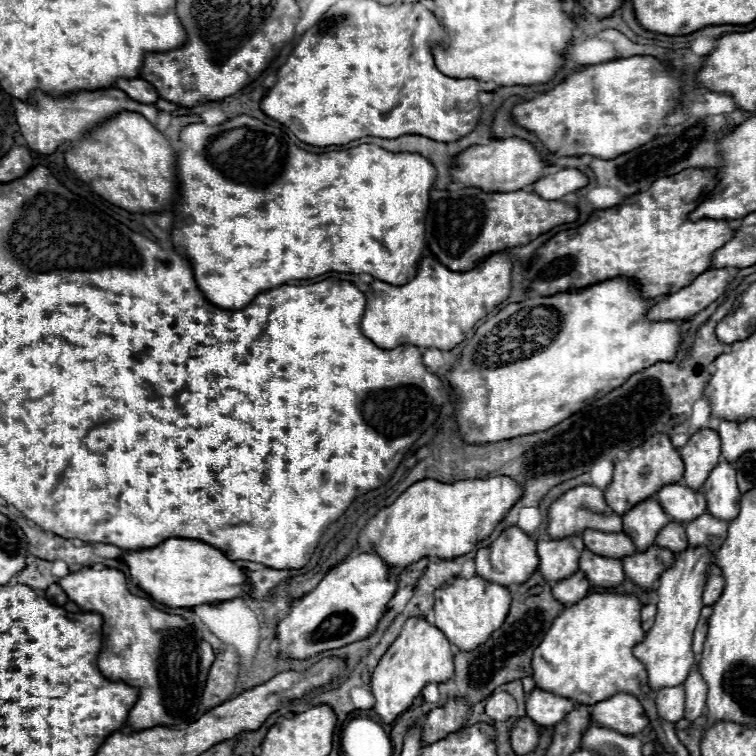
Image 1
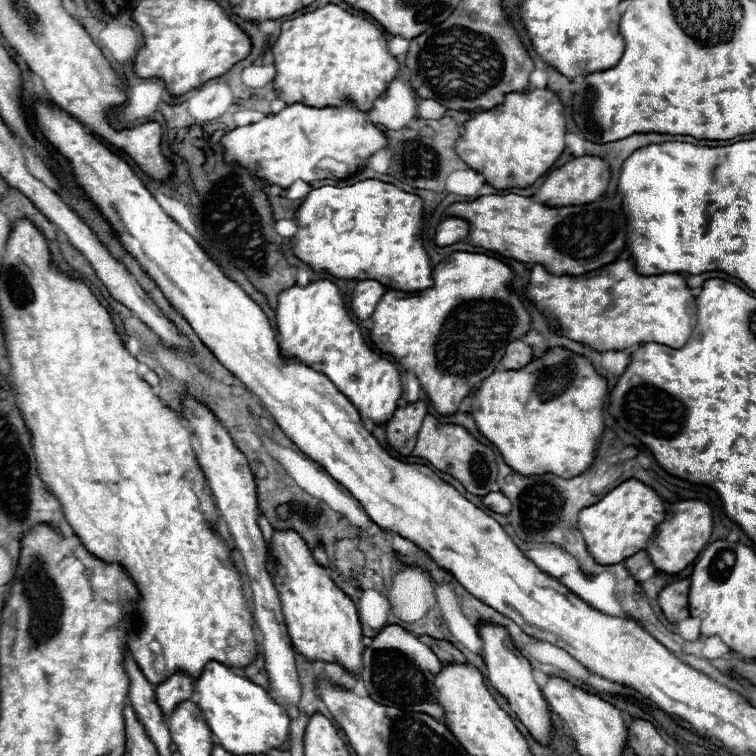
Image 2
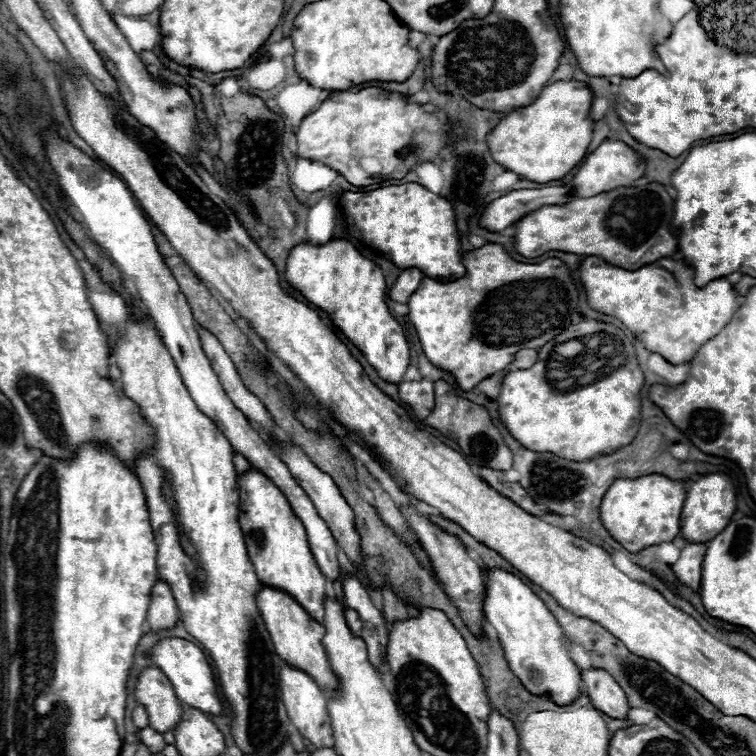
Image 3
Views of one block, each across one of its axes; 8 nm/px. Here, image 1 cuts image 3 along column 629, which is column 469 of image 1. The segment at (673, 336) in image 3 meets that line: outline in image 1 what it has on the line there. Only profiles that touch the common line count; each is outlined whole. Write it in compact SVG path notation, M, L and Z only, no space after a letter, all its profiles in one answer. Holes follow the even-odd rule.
M496 252L482 260L468 272L452 272L434 258L424 258L418 264L416 276L404 286L390 286L386 282L370 282L364 316L360 320L362 334L380 348L396 348L412 344L418 348L450 350L456 348L464 334L510 296L510 258Z

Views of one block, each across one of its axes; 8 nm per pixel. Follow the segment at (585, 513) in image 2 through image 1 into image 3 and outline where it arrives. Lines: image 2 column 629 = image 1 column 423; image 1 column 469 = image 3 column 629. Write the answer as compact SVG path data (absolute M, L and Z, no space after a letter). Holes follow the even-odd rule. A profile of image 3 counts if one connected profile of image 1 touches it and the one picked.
M660 474L640 476L634 480L616 480L600 502L600 522L618 544L634 554L648 546L672 542L678 536L684 500L686 490L682 482L668 480Z

